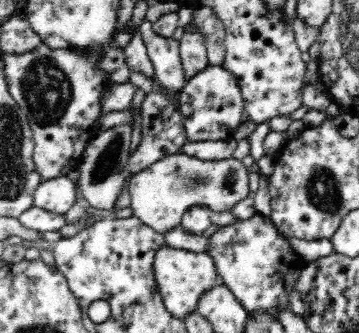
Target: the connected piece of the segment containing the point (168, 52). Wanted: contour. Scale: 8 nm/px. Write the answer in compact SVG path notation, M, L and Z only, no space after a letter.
M144 16L140 20L140 31L146 45L149 60L152 62L155 75L162 84L164 90L179 93L182 88L188 86L187 71L180 57L179 41L170 38L160 38L152 34L153 22Z

